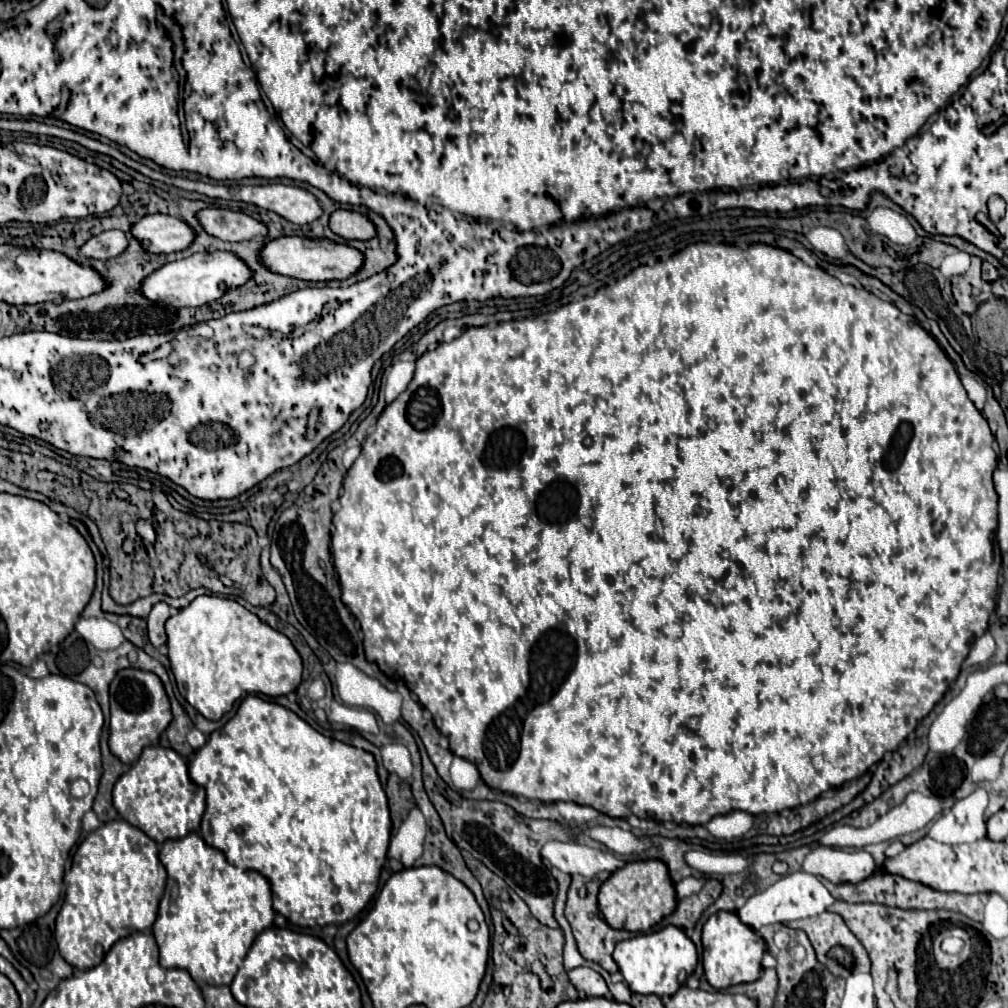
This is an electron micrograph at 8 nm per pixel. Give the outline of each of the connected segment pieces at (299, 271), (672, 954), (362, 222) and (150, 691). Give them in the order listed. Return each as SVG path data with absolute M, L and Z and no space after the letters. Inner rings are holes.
M279 236L267 242L259 250L259 258L269 272L299 278L299 280L313 280L313 282L345 280L351 274L355 274L363 264L363 254L347 244L335 244L331 240L313 242L313 238L301 238L301 236Z
M667 926L659 932L651 932L651 934L643 934L643 936L635 936L619 942L615 946L613 958L625 982L629 984L631 992L655 994L655 996L675 994L677 988L681 986L679 972L685 970L687 974L691 974L697 966L695 944L687 938L687 934L681 928L675 928L675 926Z
M335 210L329 216L329 228L345 240L371 240L371 236L375 236L375 226L365 216L351 210Z
M133 666L117 672L115 680L111 682L109 748L119 760L123 760L125 764L133 764L141 756L145 746L157 744L171 718L171 704L159 676Z

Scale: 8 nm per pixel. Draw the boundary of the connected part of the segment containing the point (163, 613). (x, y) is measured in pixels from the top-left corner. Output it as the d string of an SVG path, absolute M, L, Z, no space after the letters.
M159 602L153 606L149 618L147 618L147 634L149 634L149 640L155 648L167 644L167 634L165 634L165 622L169 620L171 616L171 606L165 604L165 602Z

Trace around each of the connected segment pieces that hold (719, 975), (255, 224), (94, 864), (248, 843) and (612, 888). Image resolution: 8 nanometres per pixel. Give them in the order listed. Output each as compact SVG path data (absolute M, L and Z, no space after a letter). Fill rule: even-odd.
M715 912L703 926L703 970L707 982L715 990L725 990L733 984L753 982L761 974L761 958L765 952L765 940L753 930L747 928L735 912Z
M205 208L197 212L197 220L209 236L215 236L219 240L241 242L241 240L251 240L253 236L267 234L267 226L263 222L233 210Z
M121 814L119 818L101 824L79 844L77 852L73 854L73 864L65 874L65 900L57 916L55 930L59 952L71 966L79 970L89 970L101 962L103 950L107 952L119 938L153 926L167 882L167 872L159 862L160 845L147 834L143 834L139 828L127 824Z
M249 694L237 714L195 752L189 776L207 792L203 840L221 850L229 864L265 876L273 892L273 910L289 922L309 928L343 924L355 918L377 892L391 816L373 754L327 738L291 710Z
M661 860L627 862L601 884L597 900L605 922L611 928L625 928L629 932L647 932L653 924L661 922L661 918L671 914L677 904L675 886Z

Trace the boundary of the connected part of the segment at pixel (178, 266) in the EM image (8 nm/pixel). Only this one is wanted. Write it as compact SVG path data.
M203 252L189 258L167 262L165 266L151 272L141 282L141 294L151 302L161 302L167 306L203 306L221 298L227 290L245 284L251 278L251 270L231 252Z

